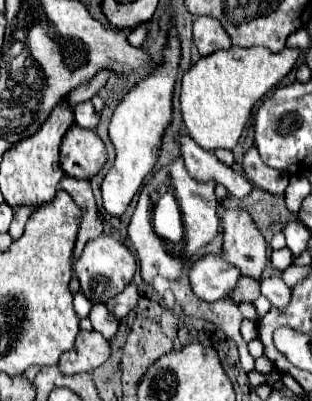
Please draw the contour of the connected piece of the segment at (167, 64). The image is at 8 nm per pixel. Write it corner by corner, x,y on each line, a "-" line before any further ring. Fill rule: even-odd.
173,29
163,63
159,63
145,77
145,81
139,81
125,95
125,99
117,105
117,109
111,117
109,137
115,147
115,163
101,183
105,211
111,217
119,217
125,213
133,195
139,191
143,181
155,169
155,163
159,157
159,147
161,147
161,135
163,135
167,123
171,121
171,95
173,95
177,65
179,65
179,41
177,41
177,33

